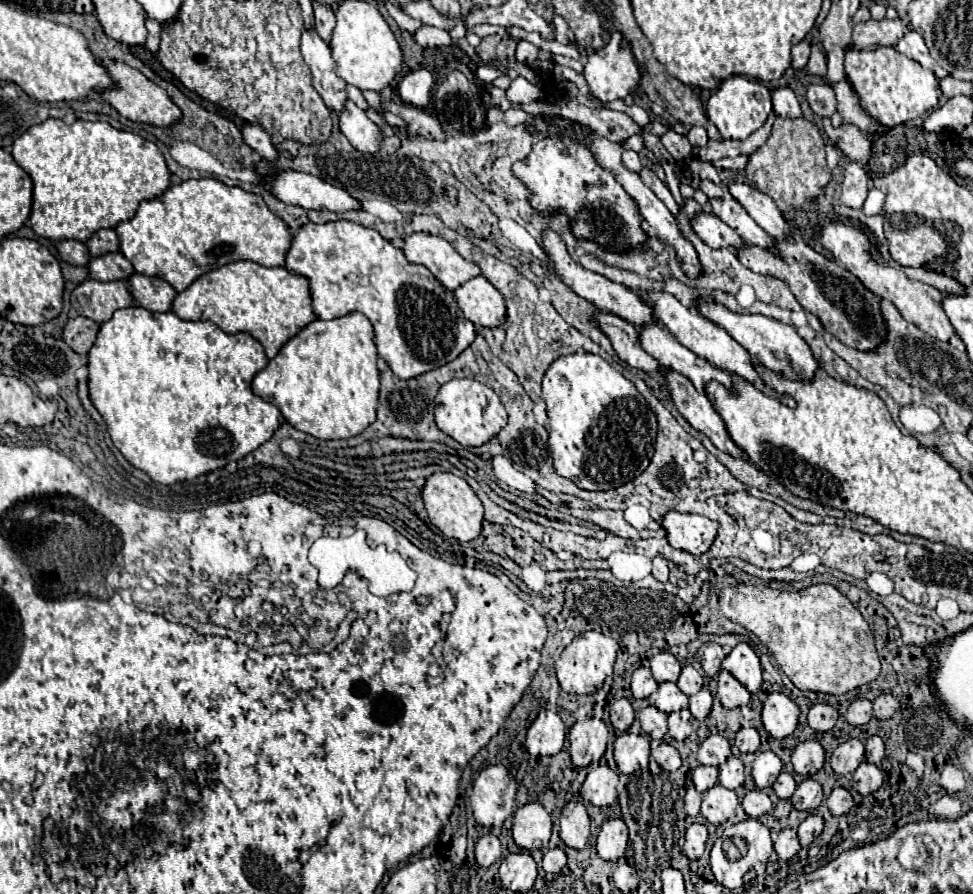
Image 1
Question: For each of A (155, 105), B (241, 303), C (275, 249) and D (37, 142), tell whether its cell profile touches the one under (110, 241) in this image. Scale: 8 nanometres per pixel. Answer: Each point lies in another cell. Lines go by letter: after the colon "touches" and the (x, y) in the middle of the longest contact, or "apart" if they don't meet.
A: apart
B: apart
C: touches (117, 238)
D: touches (96, 231)

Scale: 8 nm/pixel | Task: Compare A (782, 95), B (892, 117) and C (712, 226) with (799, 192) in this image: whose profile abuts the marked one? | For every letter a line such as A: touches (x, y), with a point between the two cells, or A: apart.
A: touches (788, 117)
B: apart
C: apart

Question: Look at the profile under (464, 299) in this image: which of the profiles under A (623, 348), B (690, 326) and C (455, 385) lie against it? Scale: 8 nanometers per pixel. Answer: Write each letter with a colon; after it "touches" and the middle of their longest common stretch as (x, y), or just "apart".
A: apart
B: apart
C: apart

